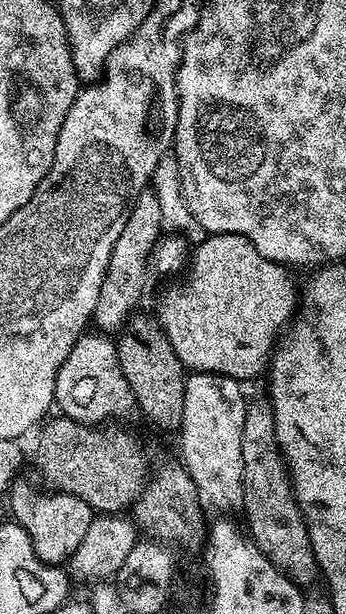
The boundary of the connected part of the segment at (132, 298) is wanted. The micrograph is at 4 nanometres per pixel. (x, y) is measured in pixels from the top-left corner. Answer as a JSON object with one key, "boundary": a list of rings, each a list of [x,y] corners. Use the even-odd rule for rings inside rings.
{"boundary":[[[153,189],[141,191],[130,204],[130,212],[124,221],[124,229],[120,229],[120,237],[116,237],[116,245],[112,245],[112,257],[108,257],[108,269],[104,273],[104,285],[100,285],[100,299],[96,301],[93,326],[102,333],[118,333],[125,328],[127,319],[135,314],[138,302],[142,299],[142,290],[146,287],[146,267],[151,266],[151,252],[163,234],[164,224],[160,209],[160,198]]]}

